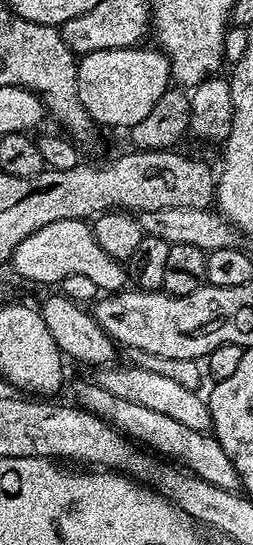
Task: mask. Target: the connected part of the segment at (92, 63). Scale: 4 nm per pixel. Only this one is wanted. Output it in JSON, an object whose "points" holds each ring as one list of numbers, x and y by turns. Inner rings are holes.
{"points":[[137,46,118,50,94,50,90,54,79,57,76,66,78,98,82,102,86,114,90,114,90,118,101,129,124,128,124,130,131,130,135,124,142,122,142,118,146,118,146,114,150,114,150,110,154,110,154,106,158,106,162,94,170,86,172,66,168,57,155,47,143,48]]}

